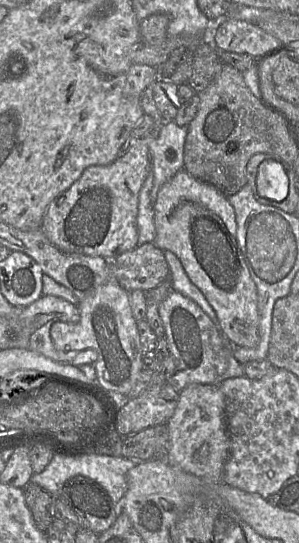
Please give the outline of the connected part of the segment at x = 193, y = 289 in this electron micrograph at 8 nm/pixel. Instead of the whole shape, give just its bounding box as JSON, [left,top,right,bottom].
[164,250,220,329]

